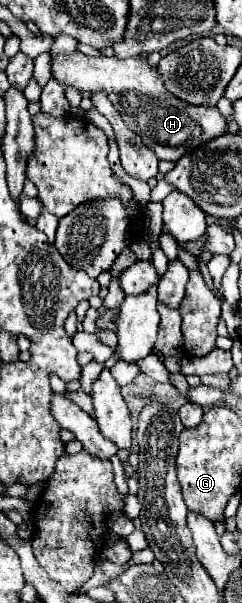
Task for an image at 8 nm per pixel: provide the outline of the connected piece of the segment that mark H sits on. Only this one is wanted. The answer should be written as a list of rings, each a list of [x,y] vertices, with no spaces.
[[[74,52],[50,58],[50,68],[52,78],[62,86],[72,86],[80,92],[106,92],[128,128],[140,134],[142,142],[152,148],[160,160],[176,162],[180,156],[192,152],[200,142],[208,142],[226,132],[226,120],[218,108],[190,106],[168,94],[158,70],[148,66],[146,58],[118,60]]]

